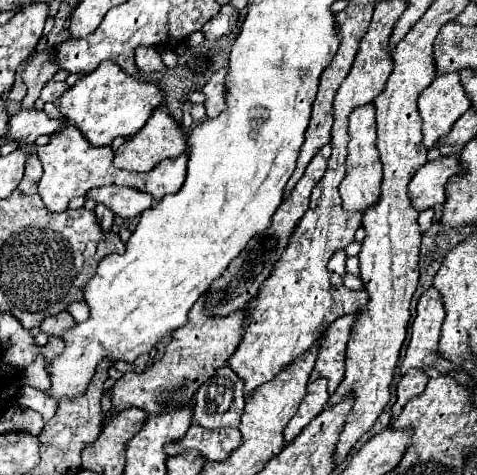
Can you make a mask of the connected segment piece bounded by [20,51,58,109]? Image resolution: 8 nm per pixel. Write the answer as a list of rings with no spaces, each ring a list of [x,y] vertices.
[[[44,51],[44,53],[38,53],[30,63],[28,67],[24,69],[22,73],[22,79],[28,87],[28,93],[26,97],[22,99],[22,109],[32,109],[36,99],[40,97],[40,91],[42,87],[52,79],[52,75],[58,71],[58,65],[50,61],[50,51]]]

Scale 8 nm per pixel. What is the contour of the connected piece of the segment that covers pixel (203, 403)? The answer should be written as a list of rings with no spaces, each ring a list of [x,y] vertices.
[[[230,367],[216,371],[196,391],[194,423],[206,429],[238,427],[244,411],[242,381]]]

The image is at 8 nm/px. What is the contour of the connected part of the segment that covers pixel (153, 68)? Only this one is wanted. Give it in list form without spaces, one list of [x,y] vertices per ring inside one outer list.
[[[152,47],[152,49],[136,49],[136,63],[140,65],[138,69],[146,75],[152,75],[152,73],[160,73],[166,69],[166,65],[162,63],[158,51]]]

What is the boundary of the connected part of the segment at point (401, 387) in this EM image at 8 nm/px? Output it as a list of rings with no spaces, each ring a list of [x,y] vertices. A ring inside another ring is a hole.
[[[410,369],[410,371],[402,377],[402,381],[398,383],[398,399],[396,399],[394,407],[392,407],[392,419],[396,419],[396,417],[400,415],[404,403],[406,403],[410,397],[422,393],[422,389],[426,387],[426,383],[428,383],[428,377],[426,377],[424,371],[420,371],[420,369]]]

